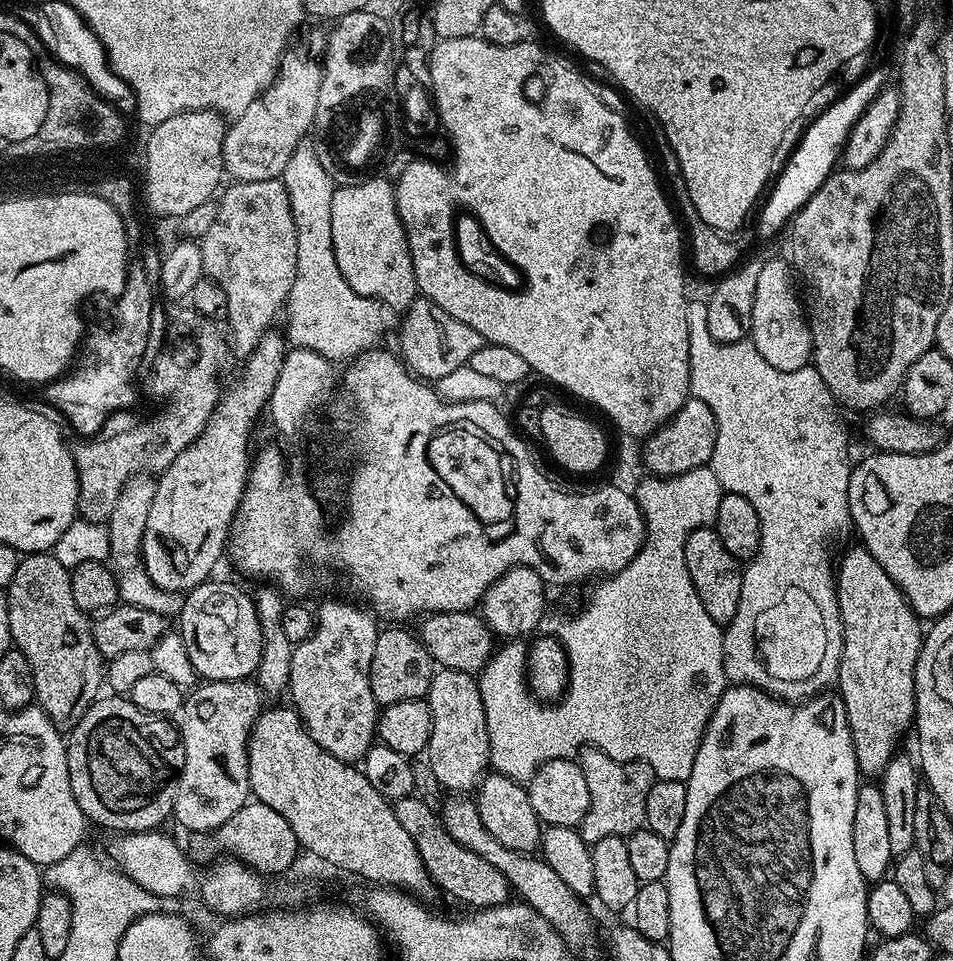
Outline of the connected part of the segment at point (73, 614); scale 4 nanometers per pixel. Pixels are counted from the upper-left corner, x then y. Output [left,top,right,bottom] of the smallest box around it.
[6,551,106,730]

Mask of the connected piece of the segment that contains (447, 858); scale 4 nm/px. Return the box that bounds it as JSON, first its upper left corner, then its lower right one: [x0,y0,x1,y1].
[395,794,510,910]

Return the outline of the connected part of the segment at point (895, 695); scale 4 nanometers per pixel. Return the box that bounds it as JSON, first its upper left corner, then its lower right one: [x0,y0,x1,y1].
[834,546,925,778]

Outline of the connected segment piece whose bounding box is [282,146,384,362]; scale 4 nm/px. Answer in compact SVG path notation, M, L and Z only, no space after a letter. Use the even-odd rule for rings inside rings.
M308 147L294 150L282 177L294 214L294 226L298 230L298 266L286 305L286 340L292 348L314 350L328 360L339 362L344 358L355 358L381 343L384 316L380 313L381 305L371 296L350 290L350 282L346 282L342 270L338 270L330 230L333 173L322 166L319 151Z

